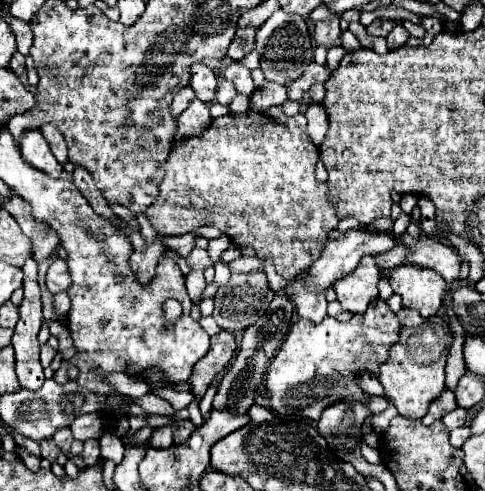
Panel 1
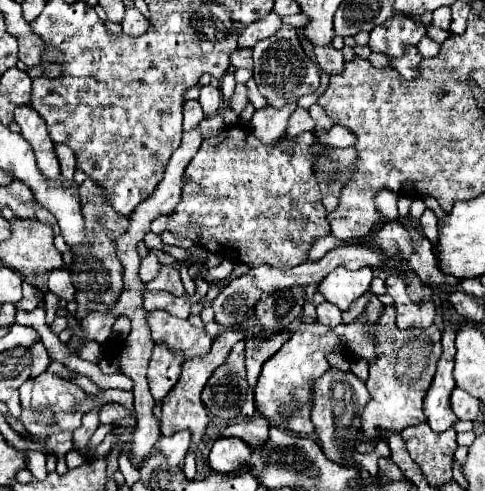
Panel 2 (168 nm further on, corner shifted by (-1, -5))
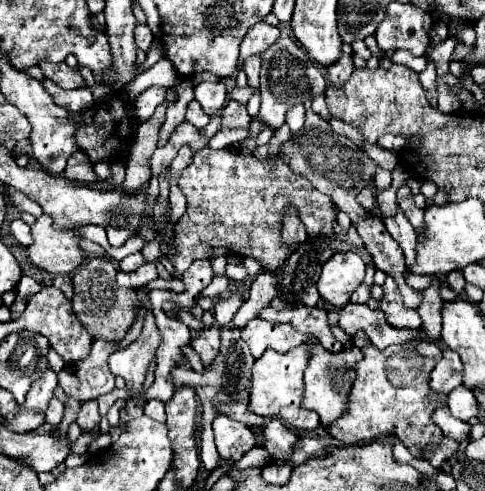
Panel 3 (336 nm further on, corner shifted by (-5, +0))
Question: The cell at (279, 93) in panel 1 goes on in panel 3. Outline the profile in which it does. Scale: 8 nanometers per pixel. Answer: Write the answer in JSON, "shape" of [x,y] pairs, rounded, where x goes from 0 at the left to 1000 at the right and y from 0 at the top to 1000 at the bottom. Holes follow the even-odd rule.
{"shape":[[[482,177],[478,185],[474,185],[474,202],[482,202],[482,206],[491,206],[495,214],[507,214],[511,210],[511,202],[520,198],[520,177]]]}

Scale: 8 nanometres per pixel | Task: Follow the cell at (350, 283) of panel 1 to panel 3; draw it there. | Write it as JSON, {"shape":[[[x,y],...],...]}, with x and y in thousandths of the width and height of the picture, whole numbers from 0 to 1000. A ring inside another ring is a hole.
{"shape":[[[697,511],[672,532],[660,568],[656,568],[656,597],[660,605],[685,621],[705,625],[722,613],[722,601],[751,568],[755,536],[742,519],[726,511]]]}

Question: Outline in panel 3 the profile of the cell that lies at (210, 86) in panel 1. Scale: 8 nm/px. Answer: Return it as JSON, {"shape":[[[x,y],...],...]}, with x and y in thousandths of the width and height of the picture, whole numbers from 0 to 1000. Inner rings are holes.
{"shape":[[[412,169],[400,177],[400,202],[412,210],[425,234],[441,238],[454,230],[454,222],[466,214],[466,181],[462,169]]]}

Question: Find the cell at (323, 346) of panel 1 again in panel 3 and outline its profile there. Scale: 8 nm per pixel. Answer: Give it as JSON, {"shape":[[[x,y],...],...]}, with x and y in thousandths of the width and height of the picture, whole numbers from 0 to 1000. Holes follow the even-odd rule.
{"shape":[[[631,699],[598,711],[594,719],[569,719],[565,711],[548,711],[544,723],[528,731],[520,747],[515,837],[544,849],[577,849],[594,870],[606,870],[614,878],[652,874],[660,866],[660,849],[639,833],[623,833],[623,813],[627,813],[623,764],[635,743],[635,731],[639,731],[639,719]]]}

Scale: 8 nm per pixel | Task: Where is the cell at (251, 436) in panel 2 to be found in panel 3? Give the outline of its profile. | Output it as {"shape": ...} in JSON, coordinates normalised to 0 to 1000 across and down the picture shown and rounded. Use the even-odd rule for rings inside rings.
{"shape":[[[577,853],[548,857],[544,890],[548,890],[548,919],[565,935],[598,935],[606,910],[619,898],[619,890],[602,874],[594,874]]]}

